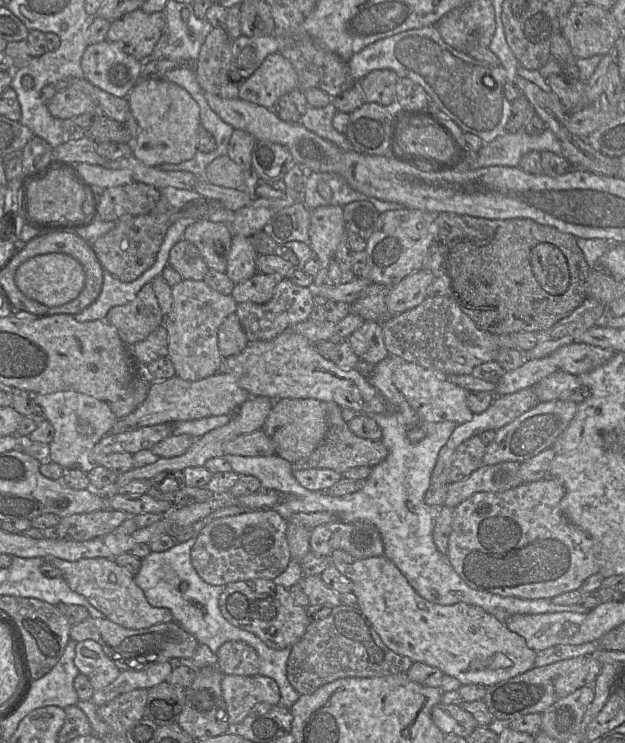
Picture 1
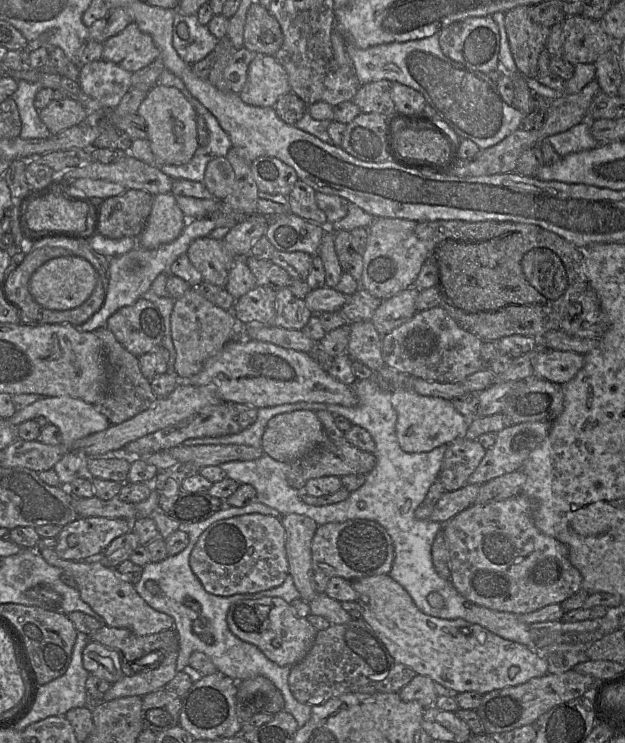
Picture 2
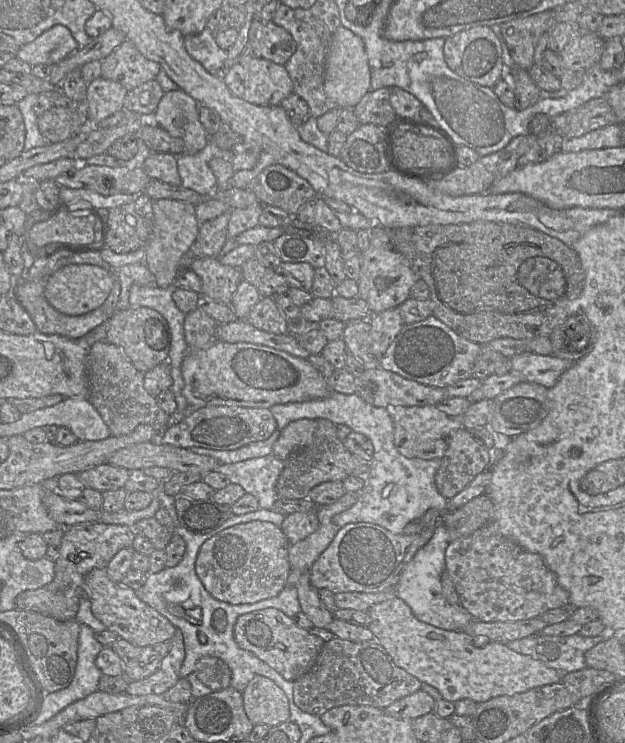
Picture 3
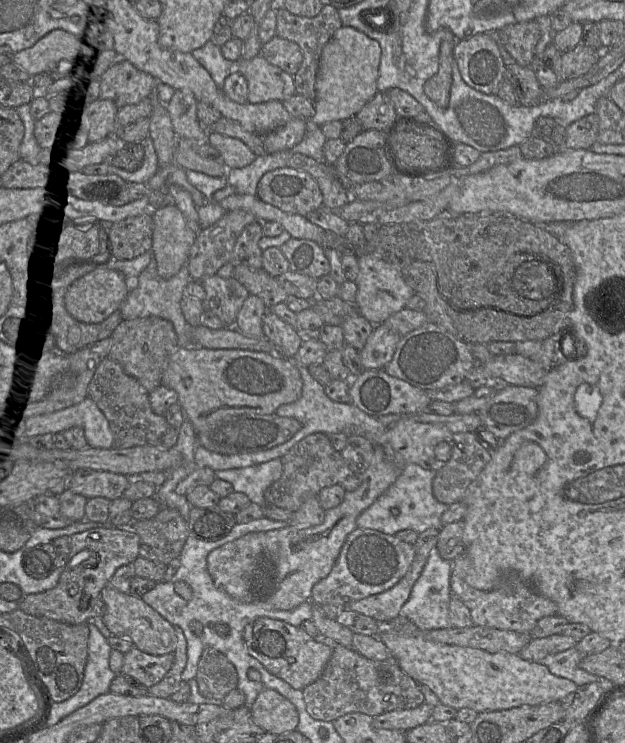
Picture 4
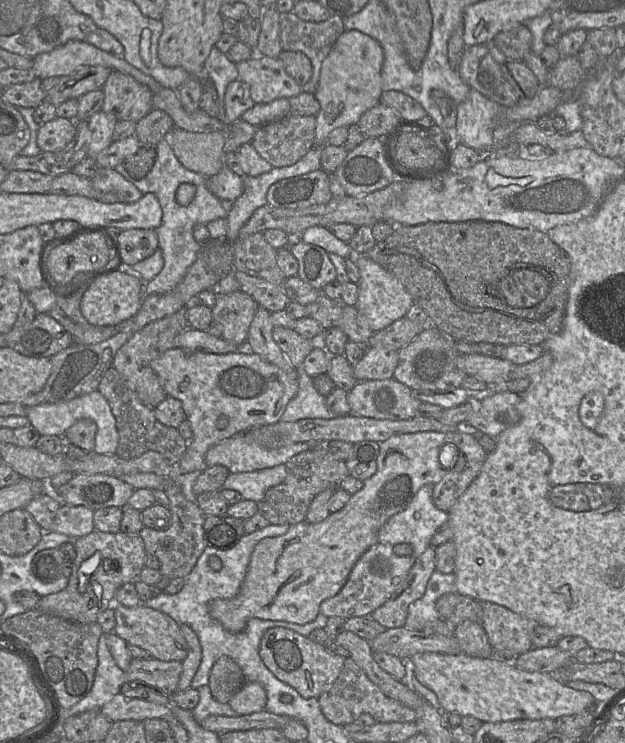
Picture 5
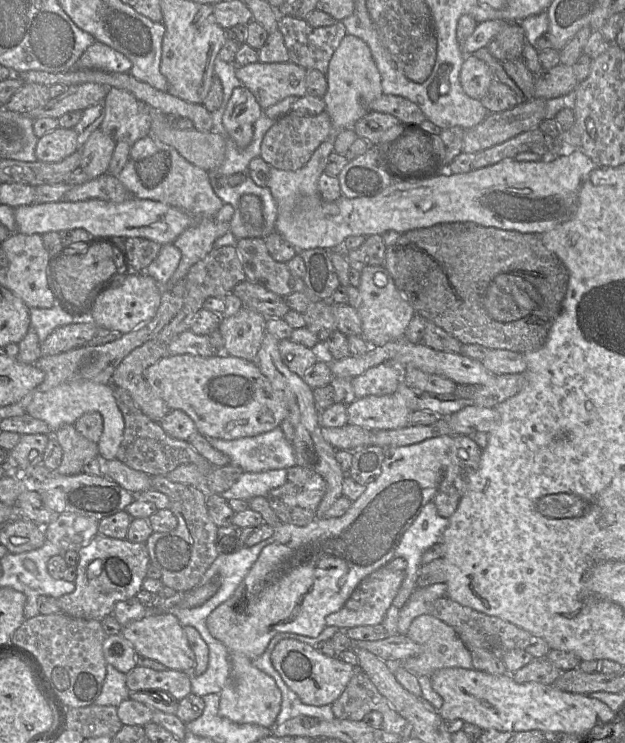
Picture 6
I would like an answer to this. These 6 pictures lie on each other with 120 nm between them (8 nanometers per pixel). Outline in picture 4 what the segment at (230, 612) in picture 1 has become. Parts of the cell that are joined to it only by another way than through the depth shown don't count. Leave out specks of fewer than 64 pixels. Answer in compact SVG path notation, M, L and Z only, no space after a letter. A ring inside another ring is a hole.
M259 617L249 623L244 629L243 639L252 657L270 673L301 691L321 676L333 653L333 649L317 642L300 627L268 617Z

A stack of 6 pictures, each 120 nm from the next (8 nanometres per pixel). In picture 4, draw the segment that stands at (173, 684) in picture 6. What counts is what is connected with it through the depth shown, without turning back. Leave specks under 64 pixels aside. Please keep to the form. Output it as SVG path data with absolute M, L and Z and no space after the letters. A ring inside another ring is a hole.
M136 647L124 654L122 674L150 688L159 683L173 665L174 654L155 656Z

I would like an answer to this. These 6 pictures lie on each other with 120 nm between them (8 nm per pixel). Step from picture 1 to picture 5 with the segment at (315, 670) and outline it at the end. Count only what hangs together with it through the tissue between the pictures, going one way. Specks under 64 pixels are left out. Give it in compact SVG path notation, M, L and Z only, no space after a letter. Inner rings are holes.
M345 658L344 666L336 681L319 698L322 713L332 723L345 726L354 723L359 716L368 713L380 723L416 722L416 713L397 700L386 696L353 661Z

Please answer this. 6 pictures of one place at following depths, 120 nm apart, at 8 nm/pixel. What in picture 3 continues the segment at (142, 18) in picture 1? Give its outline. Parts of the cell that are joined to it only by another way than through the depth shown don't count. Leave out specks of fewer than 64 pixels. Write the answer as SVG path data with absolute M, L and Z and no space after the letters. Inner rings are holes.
M127 39L101 64L101 77L120 83L127 91L155 79L161 69L158 63L144 57Z

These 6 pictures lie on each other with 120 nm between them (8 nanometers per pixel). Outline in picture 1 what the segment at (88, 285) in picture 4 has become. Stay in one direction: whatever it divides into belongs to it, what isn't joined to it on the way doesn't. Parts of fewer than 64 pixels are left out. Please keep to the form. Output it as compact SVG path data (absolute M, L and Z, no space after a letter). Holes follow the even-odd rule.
M49 253L34 256L22 263L16 271L15 282L28 298L48 307L57 307L79 296L85 285L85 272L82 265L70 255Z

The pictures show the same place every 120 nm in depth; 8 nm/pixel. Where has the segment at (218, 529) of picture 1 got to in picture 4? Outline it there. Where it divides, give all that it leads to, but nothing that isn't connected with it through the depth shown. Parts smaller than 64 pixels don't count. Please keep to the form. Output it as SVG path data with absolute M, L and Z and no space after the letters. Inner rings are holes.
M251 532L213 549L207 556L207 569L215 586L241 602L265 600L273 590L273 566L265 557L265 545L265 532Z

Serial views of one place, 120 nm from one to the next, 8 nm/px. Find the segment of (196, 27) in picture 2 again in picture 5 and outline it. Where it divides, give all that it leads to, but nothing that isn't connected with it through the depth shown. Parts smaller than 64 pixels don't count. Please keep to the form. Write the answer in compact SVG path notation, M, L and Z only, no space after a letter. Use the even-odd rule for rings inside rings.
M214 46L204 64L208 79L213 82L218 94L218 108L219 103L225 103L225 91L227 85L238 79L238 71L235 63L231 62L226 54L222 53L216 46Z

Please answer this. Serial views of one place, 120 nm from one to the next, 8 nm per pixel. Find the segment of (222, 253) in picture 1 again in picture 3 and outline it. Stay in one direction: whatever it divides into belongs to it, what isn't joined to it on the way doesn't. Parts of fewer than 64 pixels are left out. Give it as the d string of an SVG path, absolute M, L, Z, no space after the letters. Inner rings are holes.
M193 258L189 264L202 282L202 294L212 300L230 304L242 280L240 269L223 265L218 258Z

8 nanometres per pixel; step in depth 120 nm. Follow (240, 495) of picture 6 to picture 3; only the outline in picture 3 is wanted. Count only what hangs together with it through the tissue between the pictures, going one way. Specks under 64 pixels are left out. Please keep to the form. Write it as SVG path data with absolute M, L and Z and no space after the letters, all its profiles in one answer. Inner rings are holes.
M272 454L245 461L218 465L214 470L225 475L230 483L240 485L253 495L260 508L273 510L279 499L276 482L284 467L283 460Z

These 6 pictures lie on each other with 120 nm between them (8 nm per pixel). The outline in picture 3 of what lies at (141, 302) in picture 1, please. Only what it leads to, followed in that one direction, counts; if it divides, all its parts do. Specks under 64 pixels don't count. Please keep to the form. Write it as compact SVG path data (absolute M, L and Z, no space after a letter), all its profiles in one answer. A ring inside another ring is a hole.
M148 307L116 311L109 320L106 341L121 348L134 367L145 373L160 363L168 361L171 332L167 321L154 309Z

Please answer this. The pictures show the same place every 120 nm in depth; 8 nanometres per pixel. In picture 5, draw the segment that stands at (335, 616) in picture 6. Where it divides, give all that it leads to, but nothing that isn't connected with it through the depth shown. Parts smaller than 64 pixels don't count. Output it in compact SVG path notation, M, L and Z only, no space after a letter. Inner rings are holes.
M378 542L370 547L356 562L339 593L321 603L320 613L327 618L338 616L344 620L370 616L402 586L414 562L415 559L412 555L398 556L394 553L392 545Z

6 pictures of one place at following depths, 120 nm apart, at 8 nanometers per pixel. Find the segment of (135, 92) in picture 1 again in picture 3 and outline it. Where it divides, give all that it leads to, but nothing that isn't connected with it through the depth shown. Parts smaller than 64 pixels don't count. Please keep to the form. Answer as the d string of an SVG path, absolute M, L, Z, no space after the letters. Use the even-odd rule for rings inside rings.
M181 89L164 92L153 122L172 137L182 139L186 154L198 153L208 142L209 136L199 120L197 102Z

